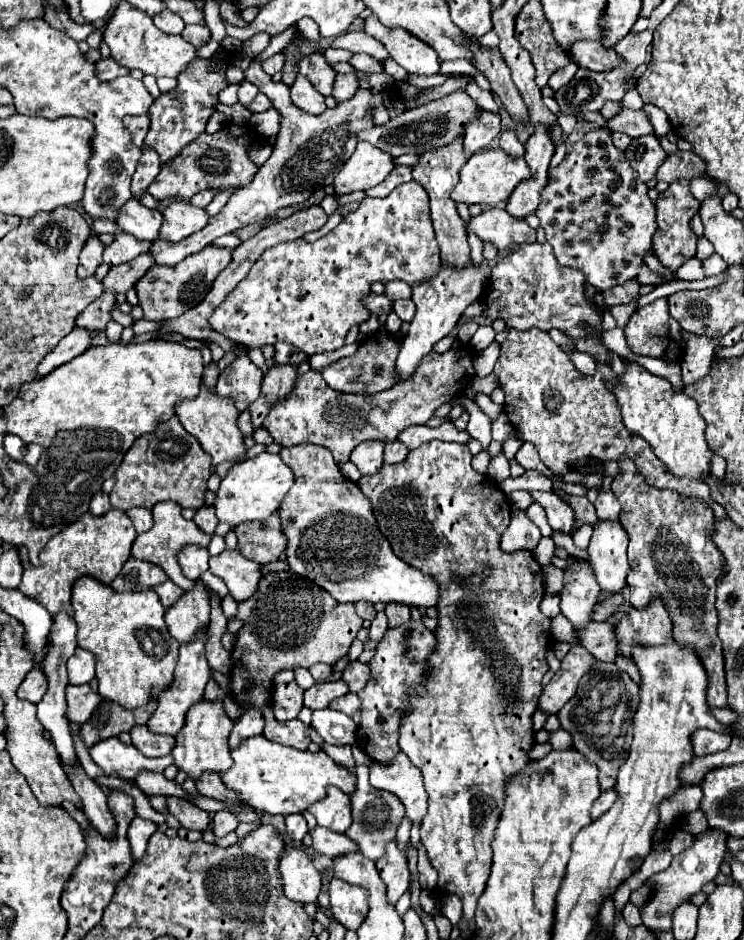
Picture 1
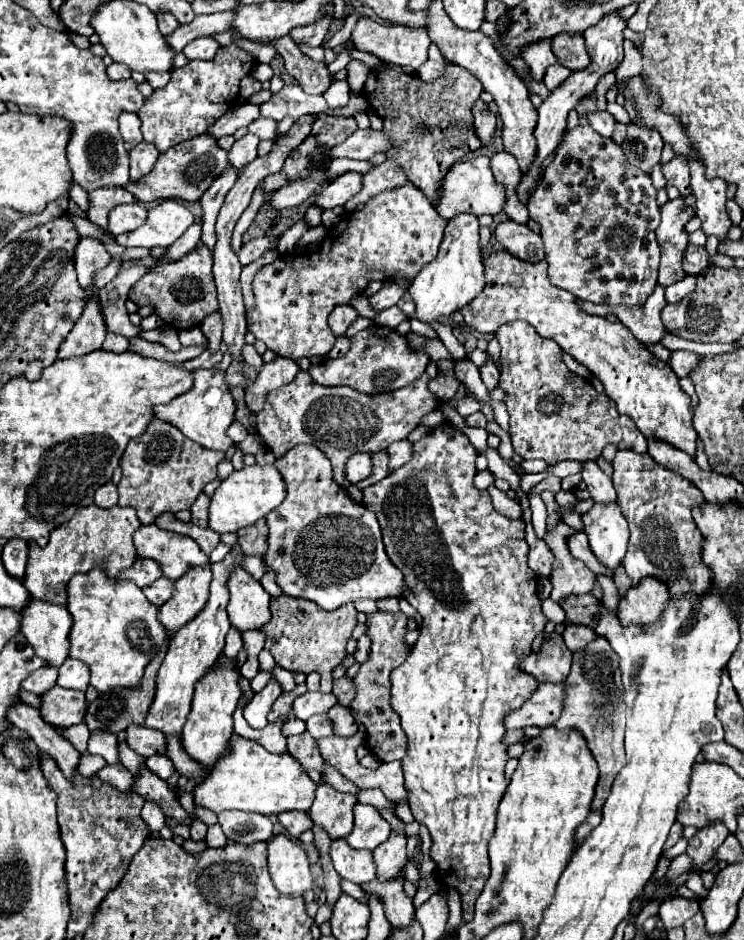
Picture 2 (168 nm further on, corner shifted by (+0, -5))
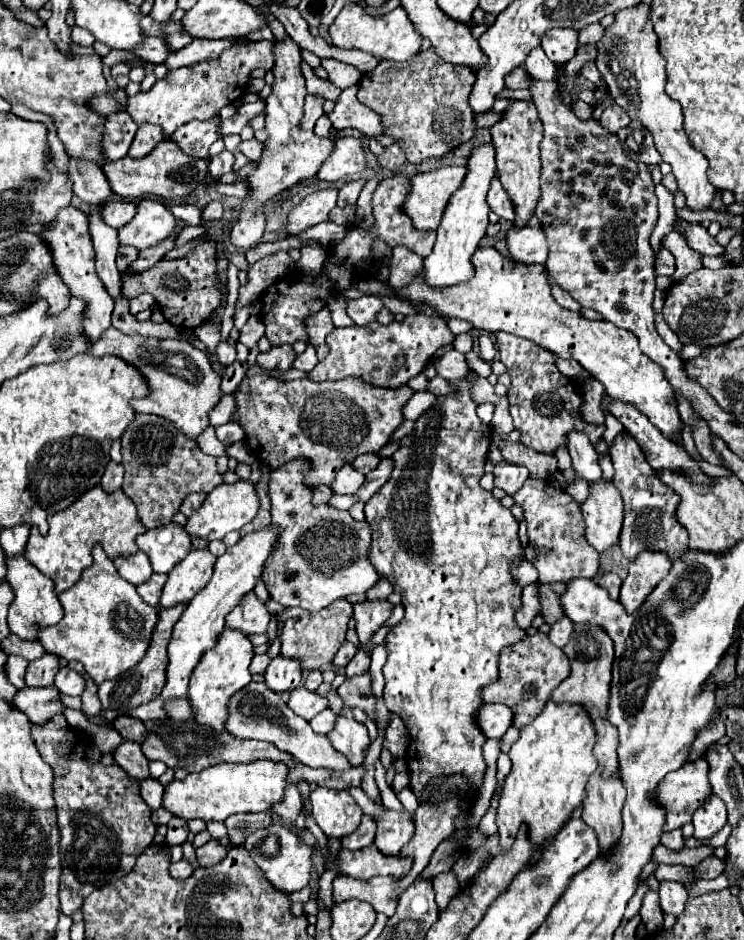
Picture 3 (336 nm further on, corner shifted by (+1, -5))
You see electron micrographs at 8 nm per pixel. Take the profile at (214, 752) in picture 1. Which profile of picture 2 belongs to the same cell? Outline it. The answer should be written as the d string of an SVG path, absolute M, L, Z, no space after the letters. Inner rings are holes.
M220 655L212 669L196 683L192 711L188 713L188 721L182 729L182 745L186 753L204 767L212 767L218 761L228 745L228 739L232 737L232 713L236 711L238 699L242 697L240 677L238 663L226 655Z

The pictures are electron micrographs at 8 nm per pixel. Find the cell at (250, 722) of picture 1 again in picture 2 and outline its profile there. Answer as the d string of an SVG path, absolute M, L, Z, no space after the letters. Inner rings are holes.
M272 677L268 685L260 693L256 693L254 699L244 707L244 717L252 729L264 729L268 725L266 715L280 693L282 693L282 685Z

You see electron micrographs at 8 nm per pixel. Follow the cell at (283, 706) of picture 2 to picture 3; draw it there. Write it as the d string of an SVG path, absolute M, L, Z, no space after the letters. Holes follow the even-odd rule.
M174 816L167 824L167 827L165 843L168 846L181 845L187 840L189 830L185 820Z

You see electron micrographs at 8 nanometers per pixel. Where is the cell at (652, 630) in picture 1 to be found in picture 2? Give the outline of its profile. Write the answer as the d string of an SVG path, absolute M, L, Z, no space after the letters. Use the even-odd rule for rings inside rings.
M644 577L640 585L630 587L628 593L620 599L618 617L622 625L630 623L652 623L662 615L664 603L668 601L668 587L656 577Z

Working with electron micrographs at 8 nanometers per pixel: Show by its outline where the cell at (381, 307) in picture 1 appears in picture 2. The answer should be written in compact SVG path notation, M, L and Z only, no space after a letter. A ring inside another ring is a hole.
M338 305L330 315L328 315L328 325L332 329L332 333L336 333L336 337L344 335L348 325L356 319L356 311L350 305Z

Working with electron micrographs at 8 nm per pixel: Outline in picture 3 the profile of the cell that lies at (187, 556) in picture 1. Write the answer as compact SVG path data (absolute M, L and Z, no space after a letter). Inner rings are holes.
M177 523L145 531L137 537L137 547L147 553L155 573L169 573L193 549L189 535Z

